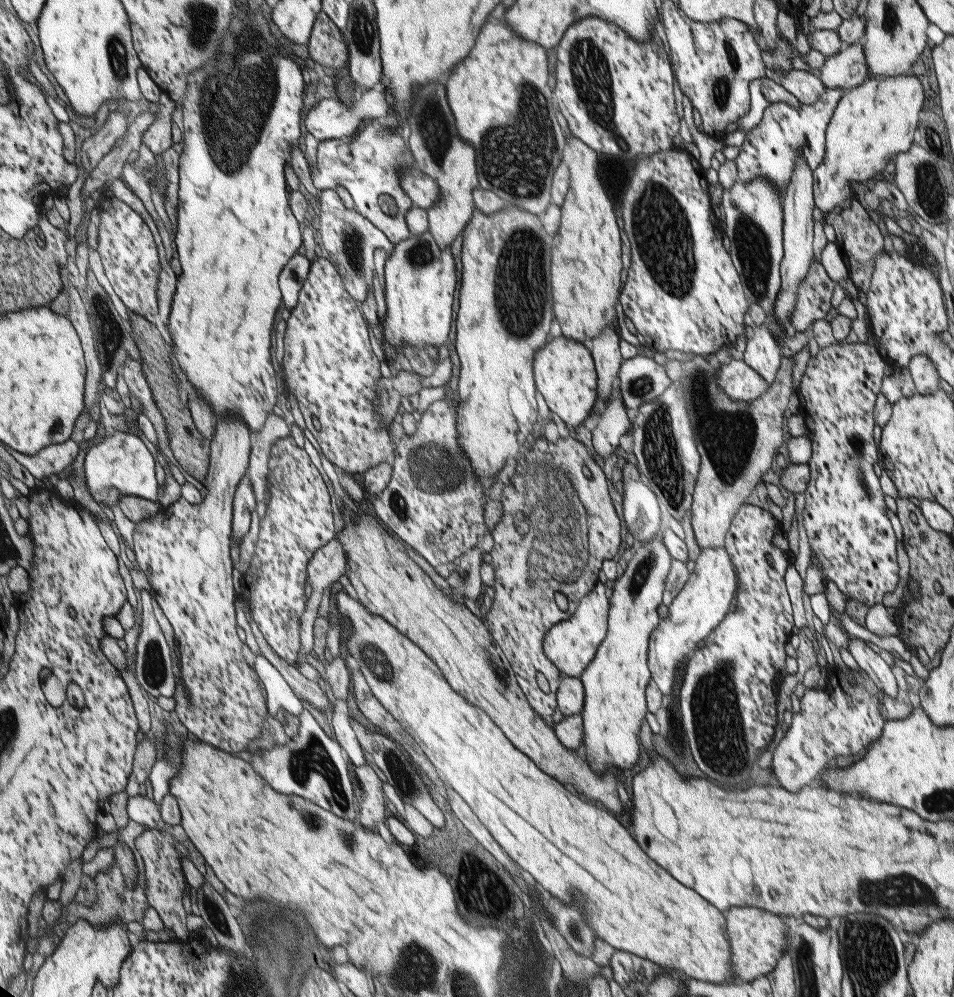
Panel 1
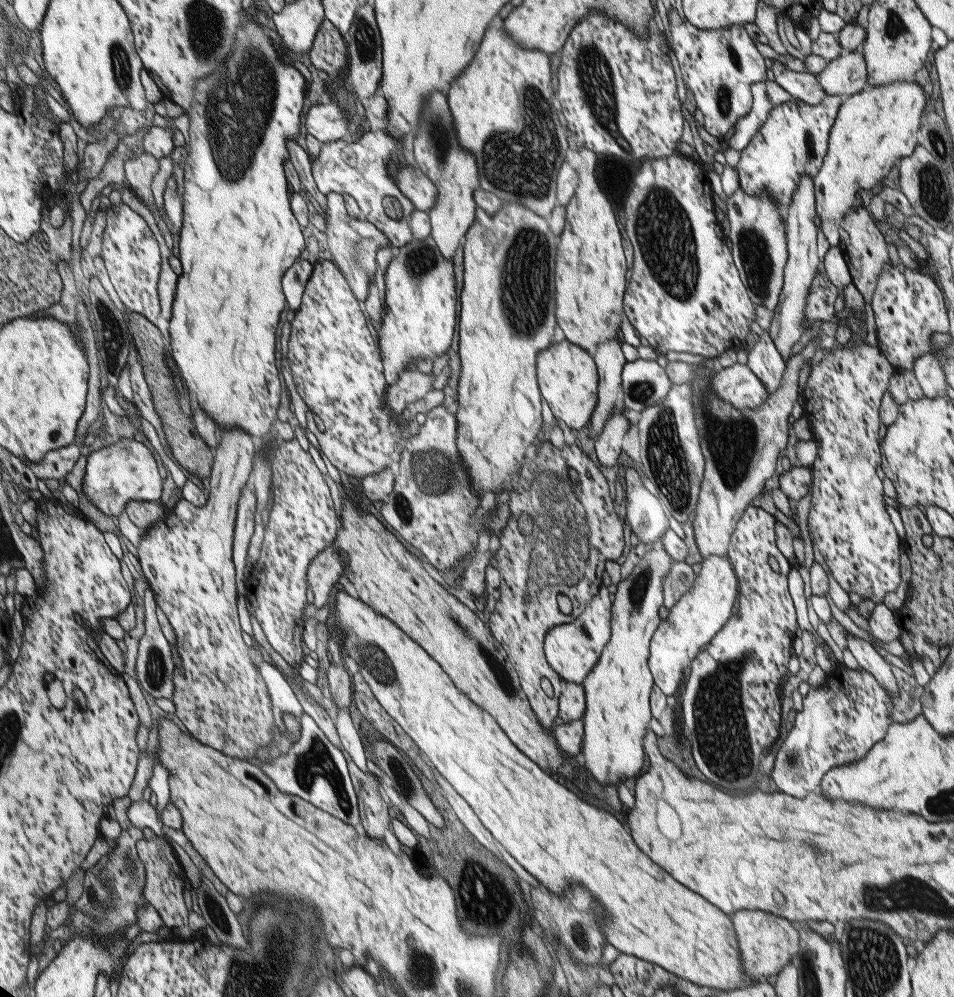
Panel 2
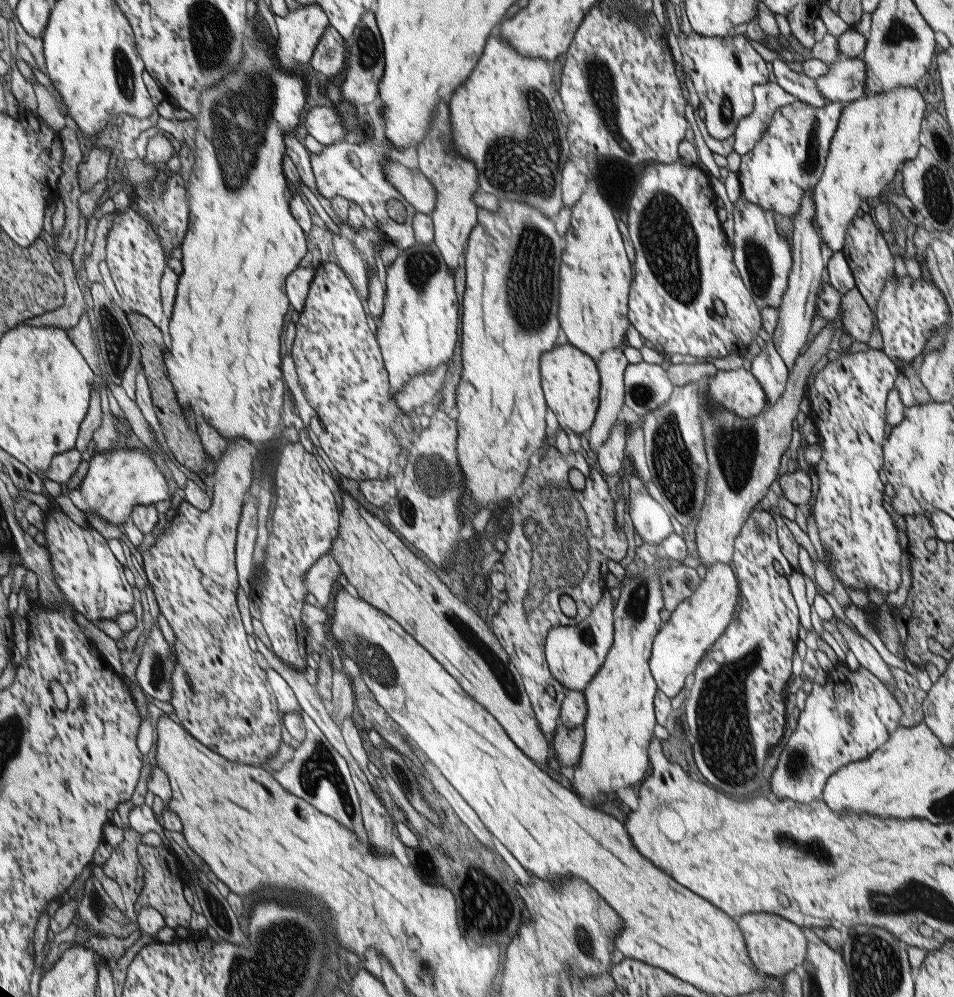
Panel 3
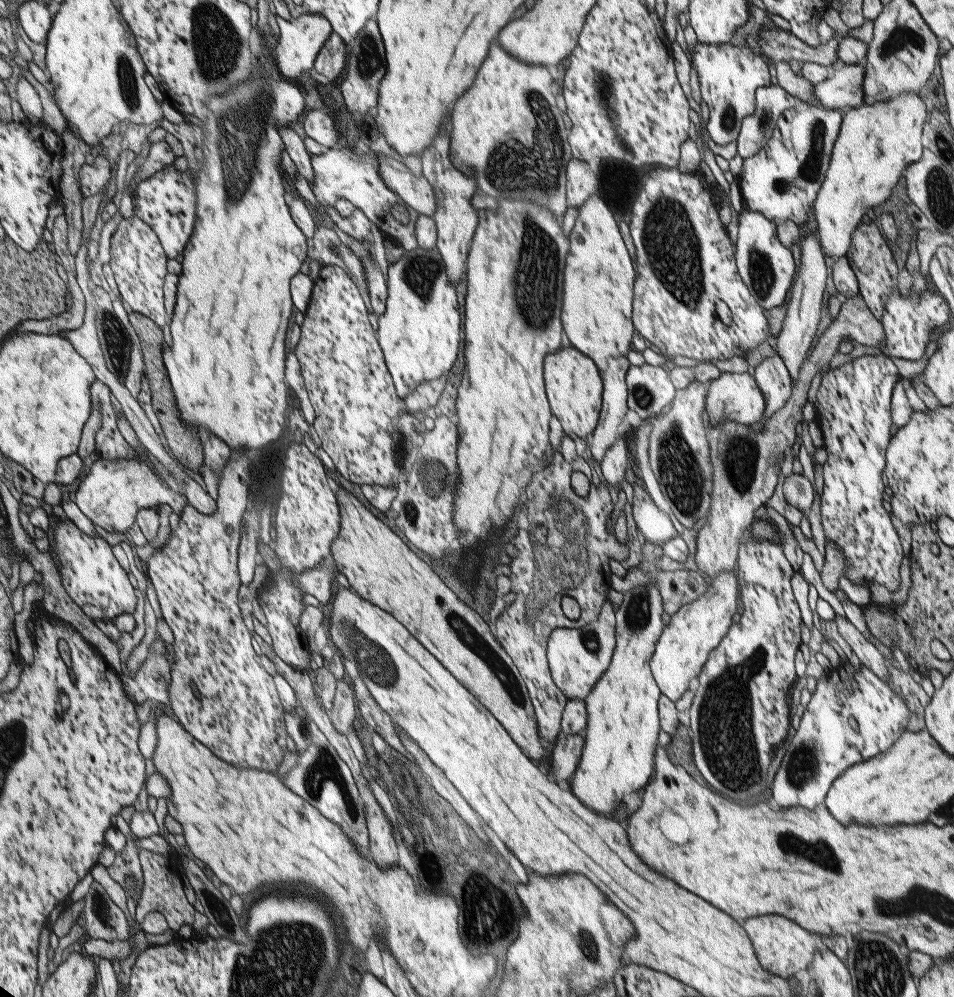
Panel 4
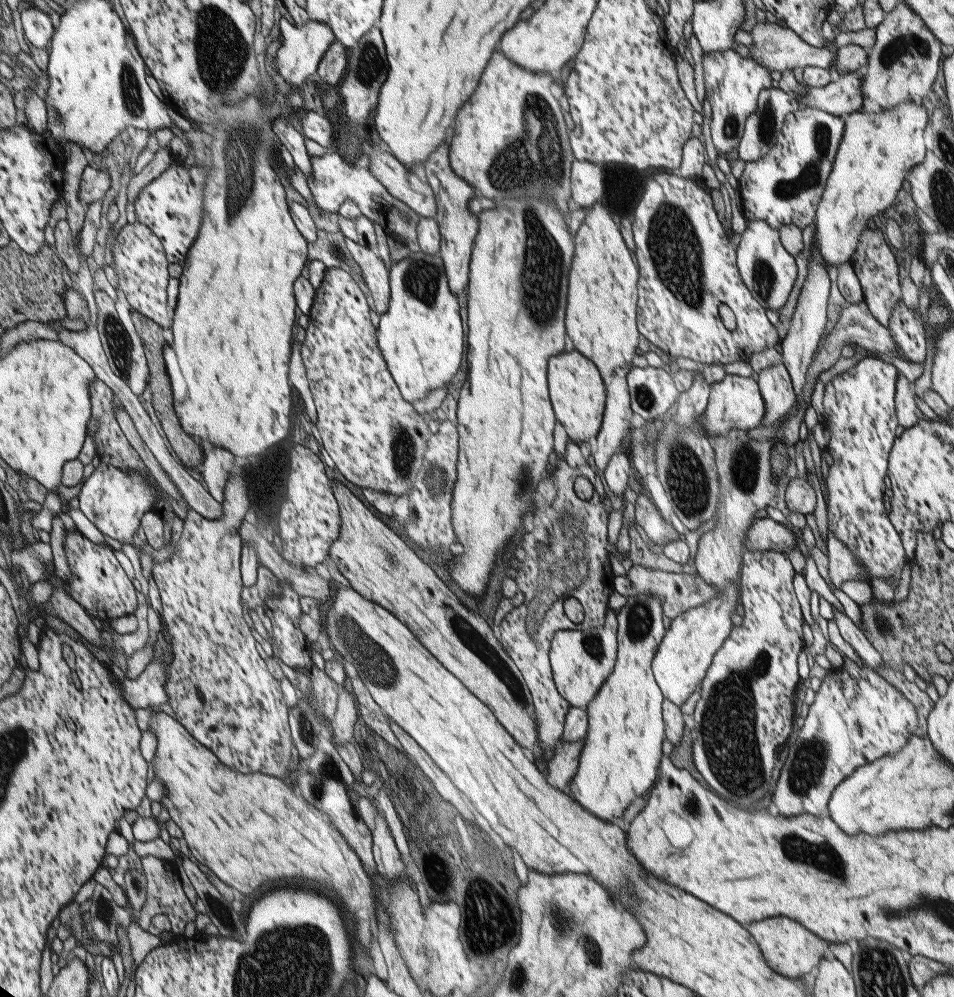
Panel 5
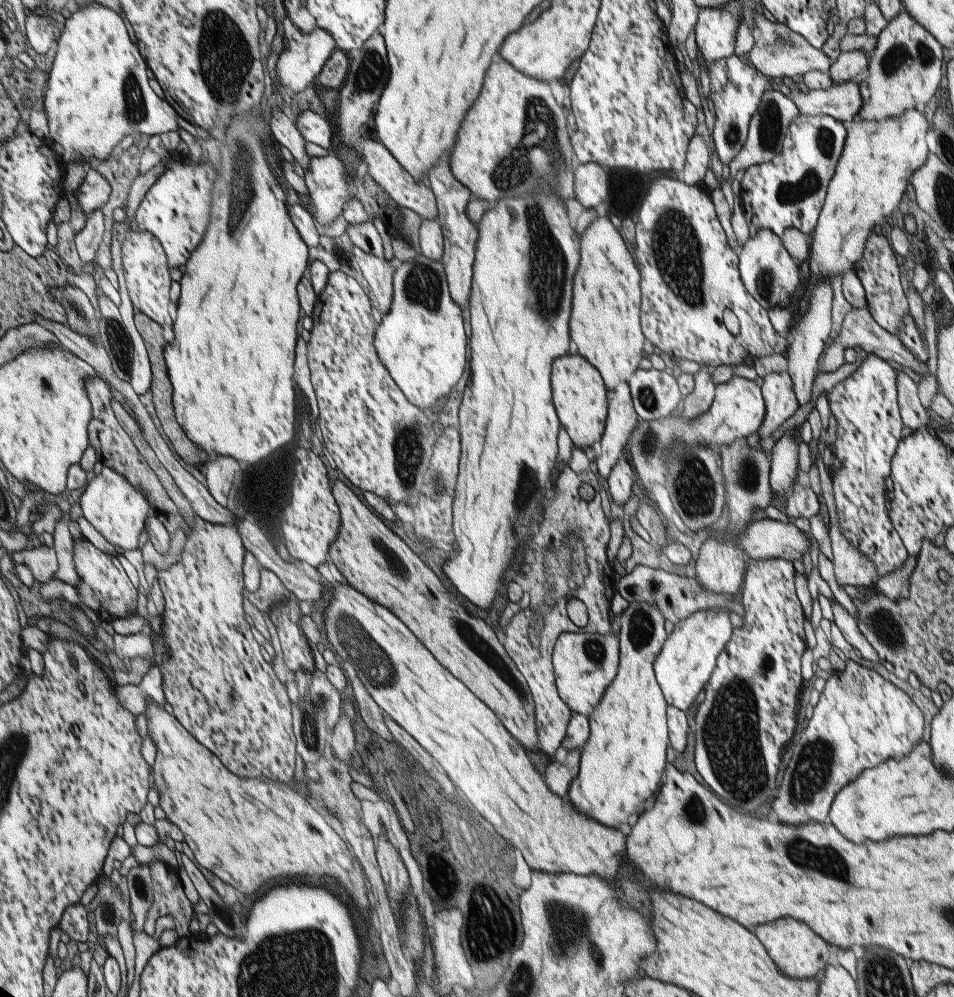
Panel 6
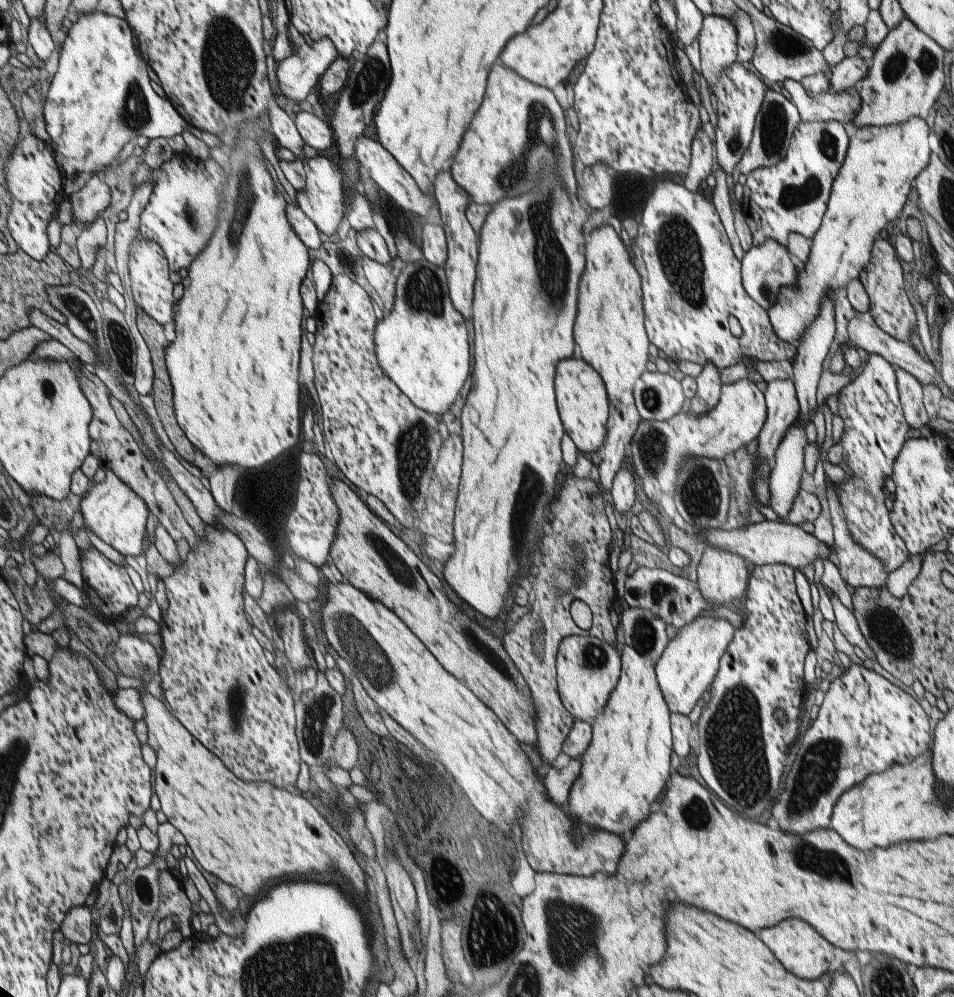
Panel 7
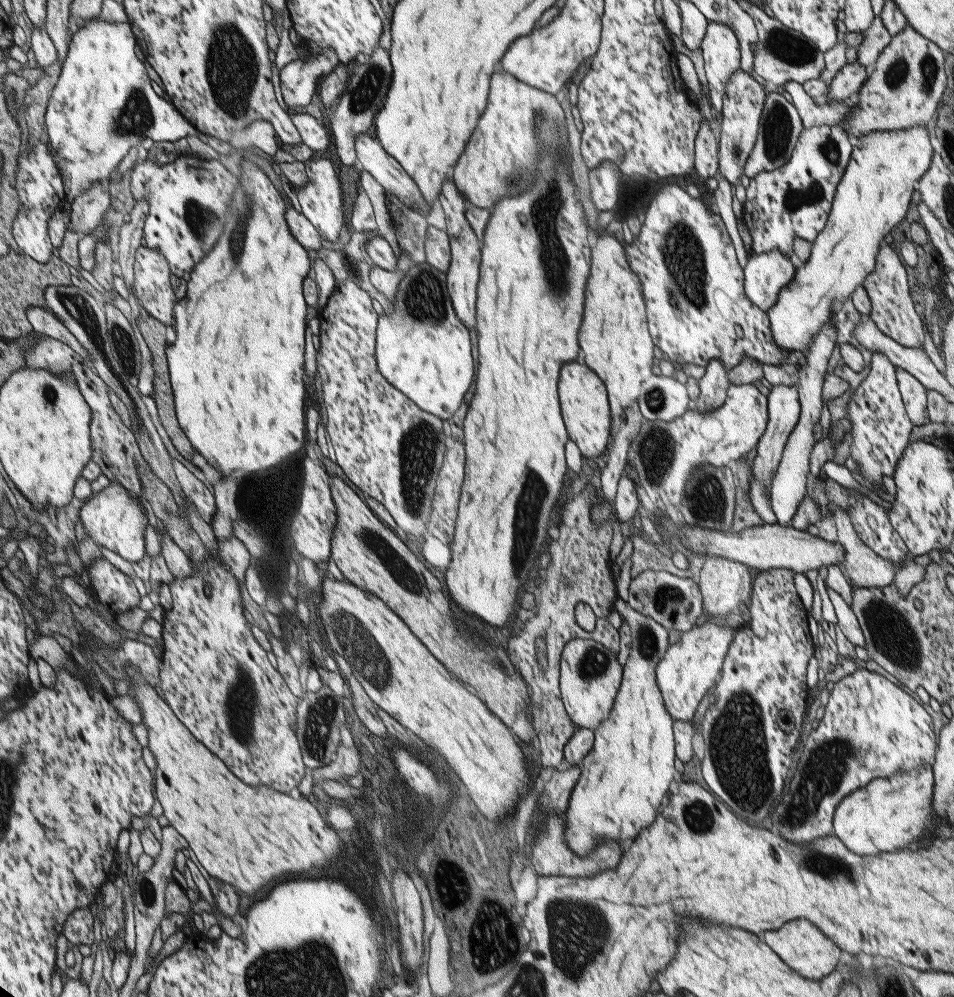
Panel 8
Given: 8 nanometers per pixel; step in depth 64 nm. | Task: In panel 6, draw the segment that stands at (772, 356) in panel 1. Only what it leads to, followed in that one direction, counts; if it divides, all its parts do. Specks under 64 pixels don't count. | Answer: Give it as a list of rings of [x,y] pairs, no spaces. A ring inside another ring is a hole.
[[[788,371],[763,376],[761,392],[765,402],[765,417],[757,433],[760,437],[759,446],[770,454],[774,444],[772,433],[798,410],[799,402]]]

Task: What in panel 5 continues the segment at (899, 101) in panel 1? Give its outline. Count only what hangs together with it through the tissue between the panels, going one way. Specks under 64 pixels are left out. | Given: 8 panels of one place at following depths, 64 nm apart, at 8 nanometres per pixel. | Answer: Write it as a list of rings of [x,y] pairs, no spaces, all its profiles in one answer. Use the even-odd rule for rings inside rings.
[[[908,100],[878,113],[862,108],[844,116],[844,134],[816,209],[813,244],[818,247],[824,265],[851,262],[860,233],[866,228],[878,229],[878,212],[886,211],[896,201],[896,193],[902,189],[910,168],[924,160],[928,150],[924,138],[927,110],[923,104]]]

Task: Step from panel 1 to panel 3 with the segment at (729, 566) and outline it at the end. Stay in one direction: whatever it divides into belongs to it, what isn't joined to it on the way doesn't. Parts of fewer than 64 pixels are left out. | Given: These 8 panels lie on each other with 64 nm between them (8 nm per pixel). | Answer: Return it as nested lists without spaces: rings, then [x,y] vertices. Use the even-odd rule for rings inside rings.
[[[716,562],[706,570],[706,577],[700,581],[692,596],[678,604],[668,614],[666,624],[658,631],[654,639],[653,658],[650,668],[653,669],[654,680],[661,691],[672,698],[682,690],[686,676],[696,671],[696,665],[704,657],[704,653],[712,648],[718,637],[726,631],[732,622],[738,604],[738,581],[729,564]]]

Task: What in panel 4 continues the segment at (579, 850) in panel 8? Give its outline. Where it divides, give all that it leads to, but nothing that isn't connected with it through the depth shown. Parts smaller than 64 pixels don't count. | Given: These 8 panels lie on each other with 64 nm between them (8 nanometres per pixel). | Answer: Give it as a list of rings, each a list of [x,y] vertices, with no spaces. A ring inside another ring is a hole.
[[[654,581],[646,585],[636,585],[628,592],[624,592],[624,598],[615,609],[616,620],[616,647],[610,659],[608,669],[598,679],[598,683],[592,687],[585,700],[587,709],[587,725],[584,730],[584,746],[581,758],[574,772],[574,777],[569,785],[582,803],[594,808],[596,812],[612,812],[618,806],[625,794],[638,792],[640,788],[649,786],[648,778],[652,778],[654,762],[657,762],[656,740],[660,732],[658,724],[658,708],[656,702],[660,699],[661,689],[654,682],[650,674],[648,660],[652,658],[652,652],[657,650],[658,639],[662,636],[662,598],[658,585]]]

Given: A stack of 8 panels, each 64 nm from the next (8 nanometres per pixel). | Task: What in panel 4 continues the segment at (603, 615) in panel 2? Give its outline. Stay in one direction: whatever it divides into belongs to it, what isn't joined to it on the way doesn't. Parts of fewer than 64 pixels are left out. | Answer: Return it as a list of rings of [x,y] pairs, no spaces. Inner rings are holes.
[[[606,601],[596,620],[577,628],[557,628],[550,633],[548,660],[553,680],[568,699],[584,699],[592,687],[598,683],[600,676],[608,669],[614,647],[616,647],[616,607]]]

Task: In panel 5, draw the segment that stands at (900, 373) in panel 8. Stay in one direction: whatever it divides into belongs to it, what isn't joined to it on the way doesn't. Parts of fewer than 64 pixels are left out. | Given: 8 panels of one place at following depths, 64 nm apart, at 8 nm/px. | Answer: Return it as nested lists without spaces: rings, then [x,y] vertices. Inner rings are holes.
[[[904,375],[898,376],[894,402],[897,422],[904,429],[911,428],[914,424],[917,424],[921,420],[926,420],[927,418],[918,408],[914,399],[915,396],[914,384]]]

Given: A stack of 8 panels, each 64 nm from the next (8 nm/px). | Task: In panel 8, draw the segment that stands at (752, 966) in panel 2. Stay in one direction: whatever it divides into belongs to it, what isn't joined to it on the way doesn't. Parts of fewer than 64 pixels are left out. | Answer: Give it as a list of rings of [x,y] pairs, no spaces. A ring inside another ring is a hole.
[[[808,920],[786,922],[778,930],[763,932],[761,938],[790,969],[810,980],[820,980],[824,976],[830,975],[835,969],[842,951]]]

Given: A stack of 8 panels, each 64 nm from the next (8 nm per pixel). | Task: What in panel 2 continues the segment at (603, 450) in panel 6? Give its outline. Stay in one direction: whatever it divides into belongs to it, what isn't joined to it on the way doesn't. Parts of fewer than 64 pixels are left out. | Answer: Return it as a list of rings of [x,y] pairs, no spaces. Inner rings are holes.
[[[608,339],[606,343],[598,346],[594,353],[597,360],[598,372],[601,374],[600,402],[597,410],[593,412],[590,420],[590,437],[595,440],[601,434],[607,418],[614,413],[616,400],[618,402],[618,390],[622,389],[622,369],[626,364],[626,358],[620,349],[622,341]]]

